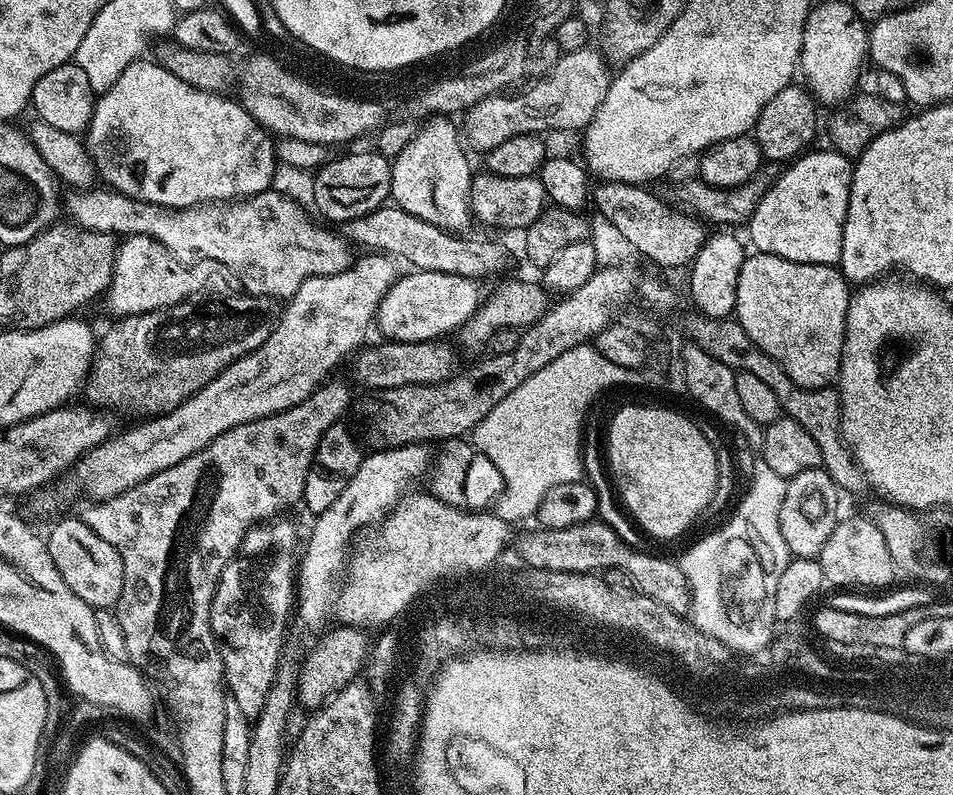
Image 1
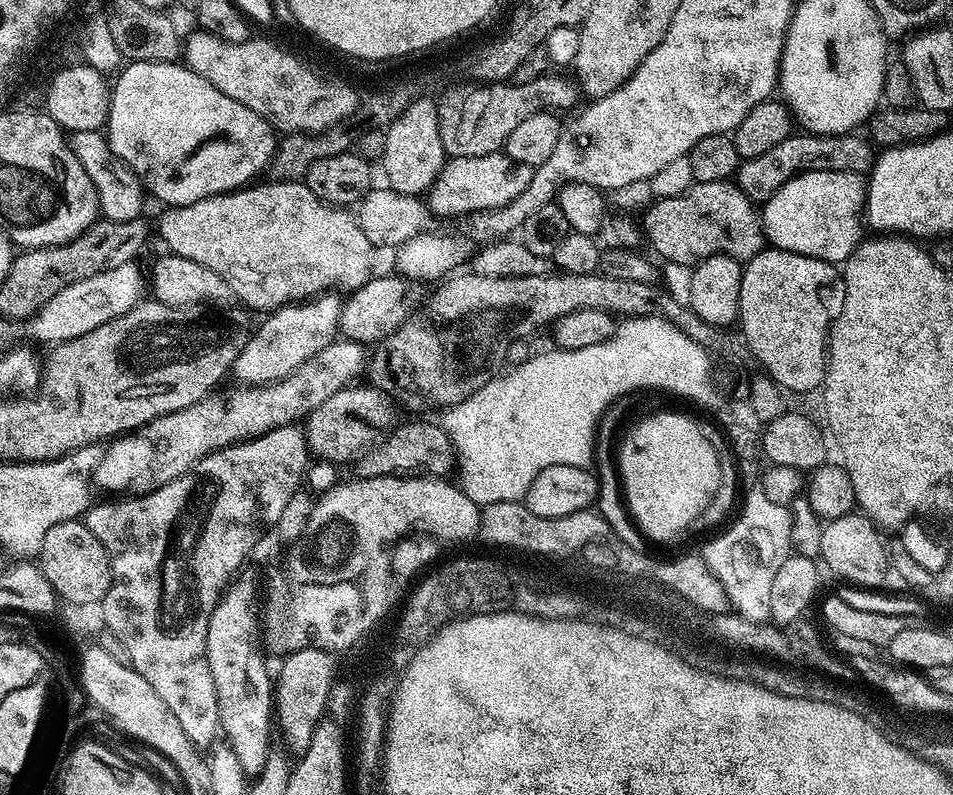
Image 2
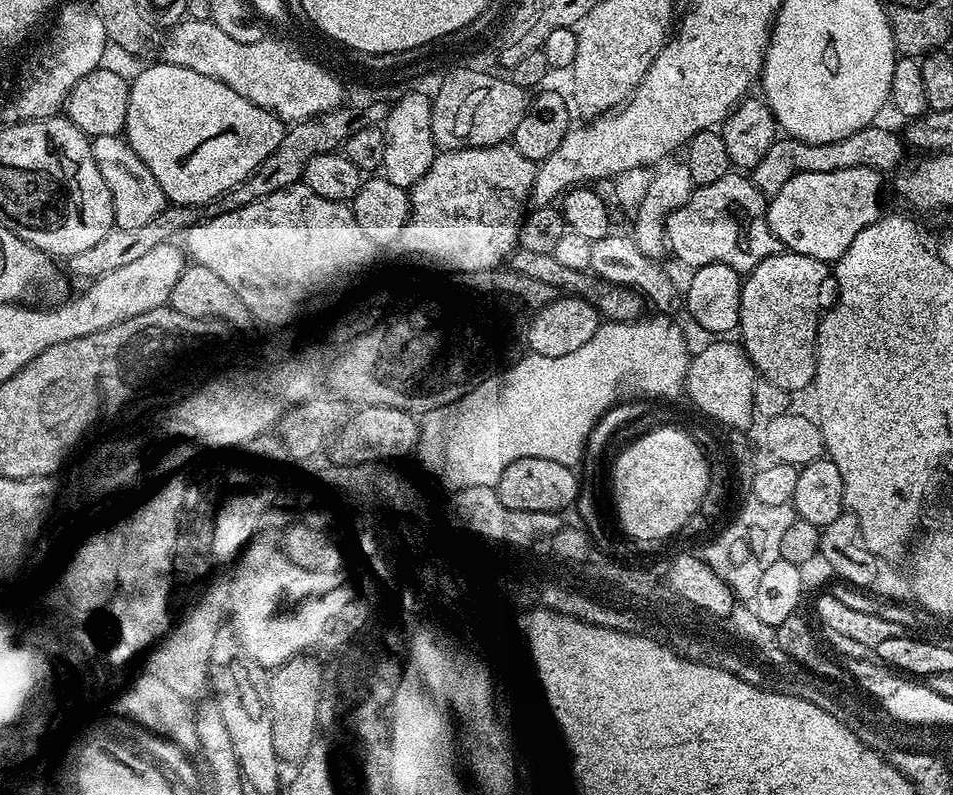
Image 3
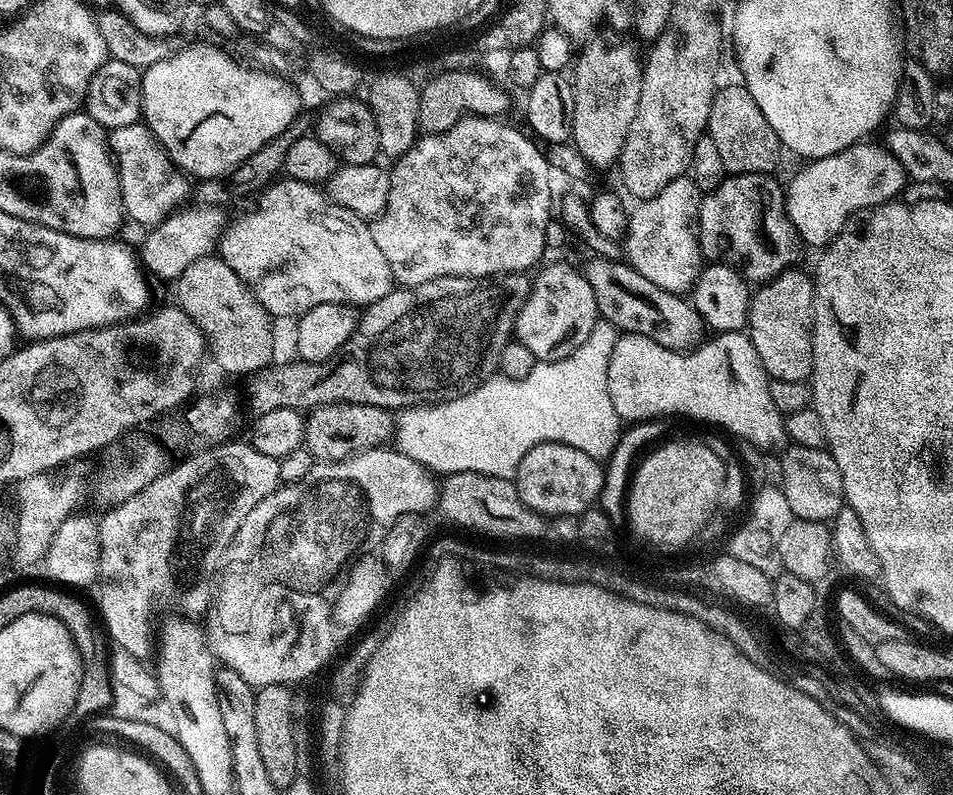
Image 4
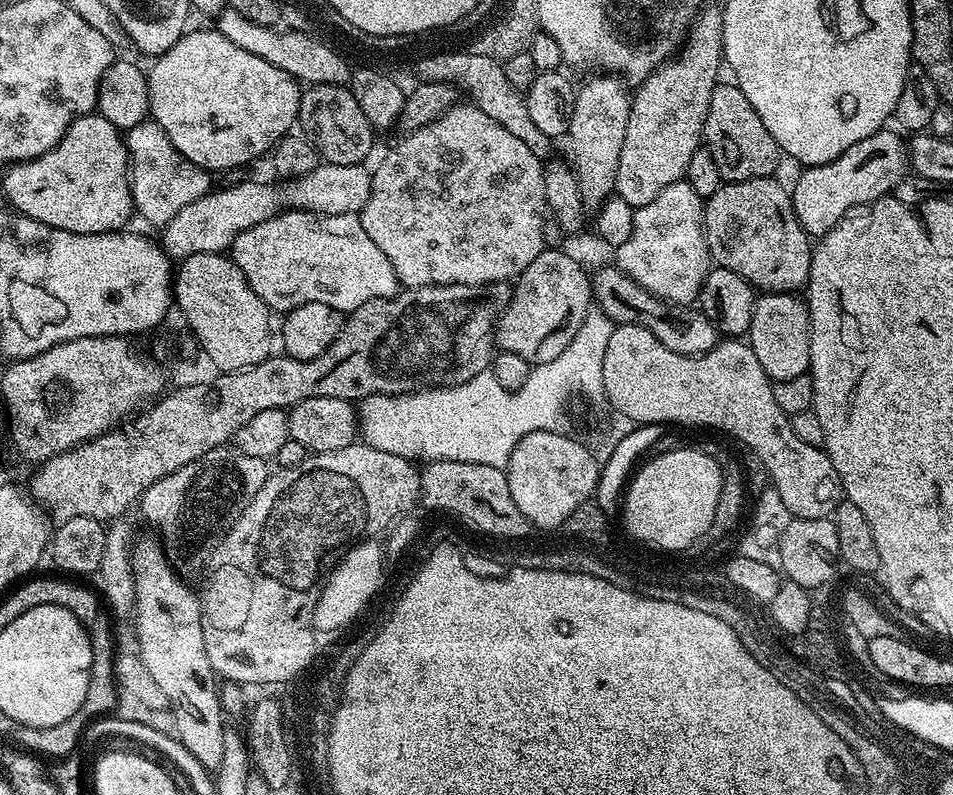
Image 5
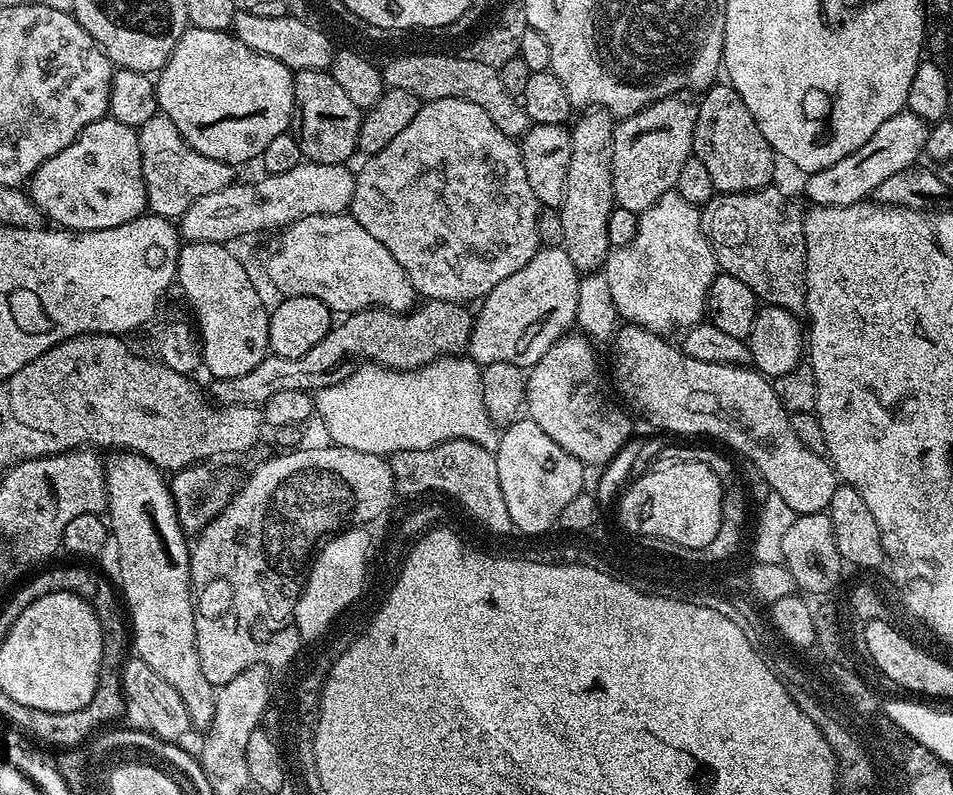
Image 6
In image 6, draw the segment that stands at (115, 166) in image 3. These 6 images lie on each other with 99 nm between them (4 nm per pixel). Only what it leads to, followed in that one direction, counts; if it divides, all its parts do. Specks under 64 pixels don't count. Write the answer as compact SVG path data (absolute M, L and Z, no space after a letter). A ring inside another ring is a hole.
M157 114L138 131L142 178L146 182L146 198L151 215L178 218L190 205L198 202L198 198L214 194L214 190L222 190L234 183L233 165L206 158L206 154L198 154L198 150L191 148L182 134L178 134L168 116Z

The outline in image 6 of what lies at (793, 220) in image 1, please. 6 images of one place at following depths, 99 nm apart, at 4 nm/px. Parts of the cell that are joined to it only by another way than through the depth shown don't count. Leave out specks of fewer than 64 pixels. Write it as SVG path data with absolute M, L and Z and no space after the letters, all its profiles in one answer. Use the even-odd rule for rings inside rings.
M903 111L894 114L894 118L886 118L878 130L874 130L870 142L862 142L854 154L846 154L842 162L834 162L834 166L826 166L822 170L811 173L808 180L808 196L813 205L850 206L867 201L875 193L886 178L898 174L898 170L906 170L917 163L916 160L924 152L924 143L928 137L929 125L913 112Z

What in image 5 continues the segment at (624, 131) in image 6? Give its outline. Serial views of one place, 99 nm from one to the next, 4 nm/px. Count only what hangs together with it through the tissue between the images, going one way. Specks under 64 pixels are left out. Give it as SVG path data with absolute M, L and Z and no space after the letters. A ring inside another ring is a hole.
M705 3L676 55L665 60L635 89L630 122L626 122L626 138L622 142L622 158L618 158L615 191L615 195L626 198L634 209L646 206L646 202L654 202L666 186L685 179L690 157L694 150L702 147L710 94L714 94L721 79L723 25L721 5Z

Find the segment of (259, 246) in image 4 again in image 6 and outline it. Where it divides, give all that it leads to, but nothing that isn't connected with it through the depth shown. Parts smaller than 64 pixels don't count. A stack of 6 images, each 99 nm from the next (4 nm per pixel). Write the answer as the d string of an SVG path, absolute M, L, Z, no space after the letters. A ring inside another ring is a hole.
M351 214L311 216L289 224L279 233L280 241L264 260L268 280L281 297L318 298L336 314L351 314L367 308L410 312L418 297L406 270L394 262L394 254L373 238Z

